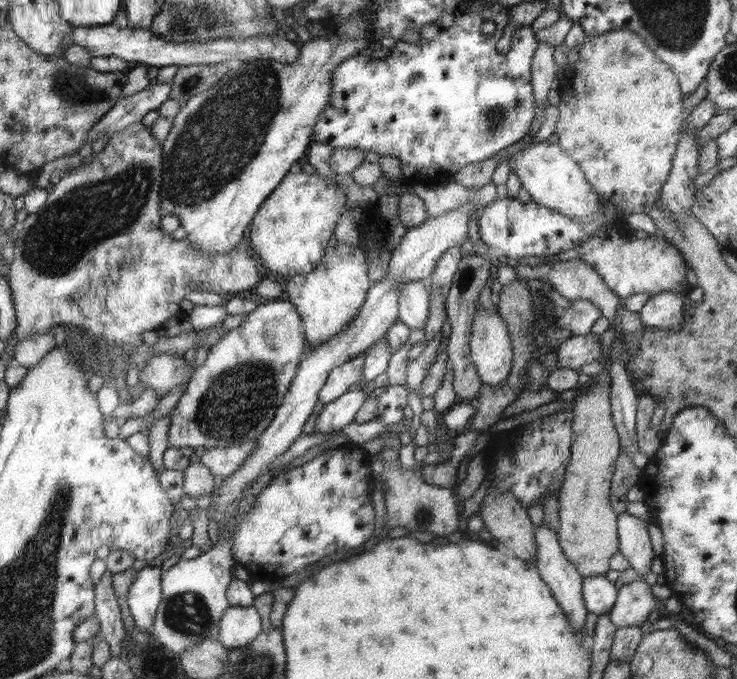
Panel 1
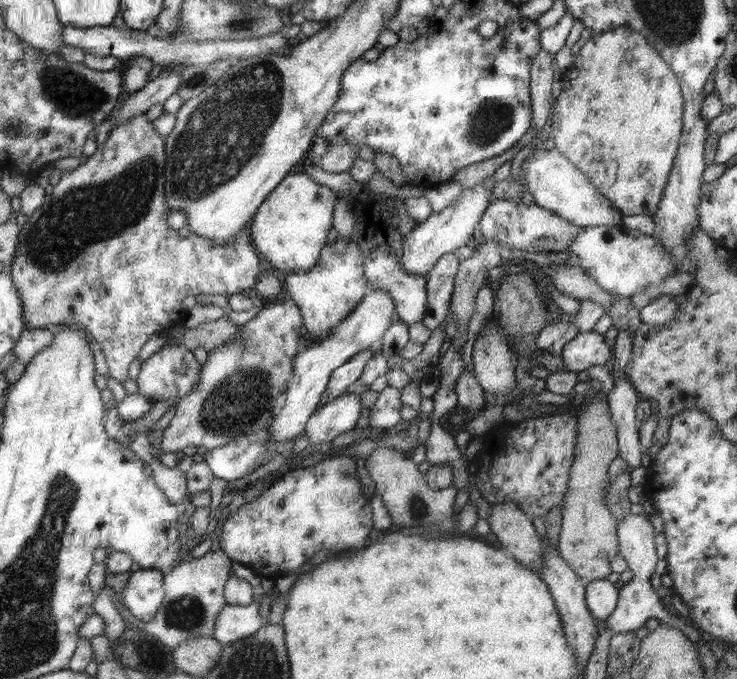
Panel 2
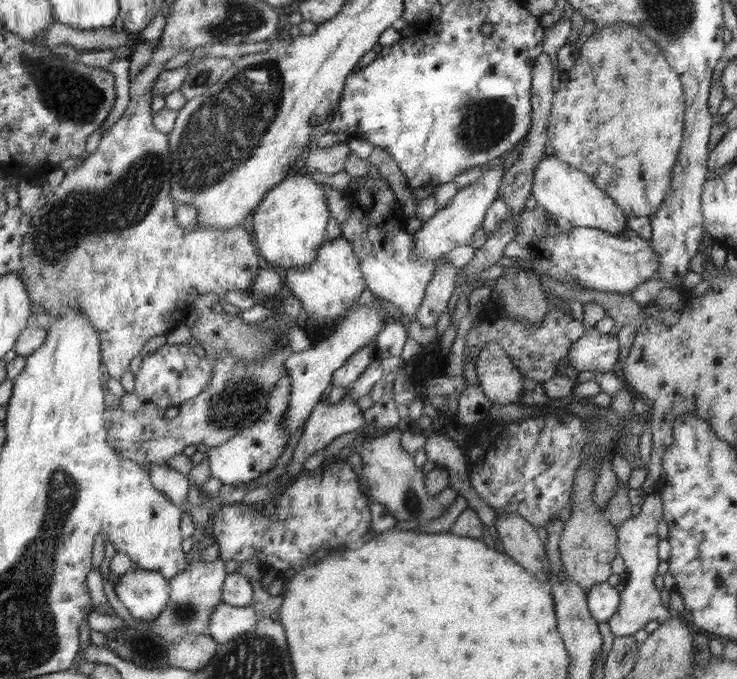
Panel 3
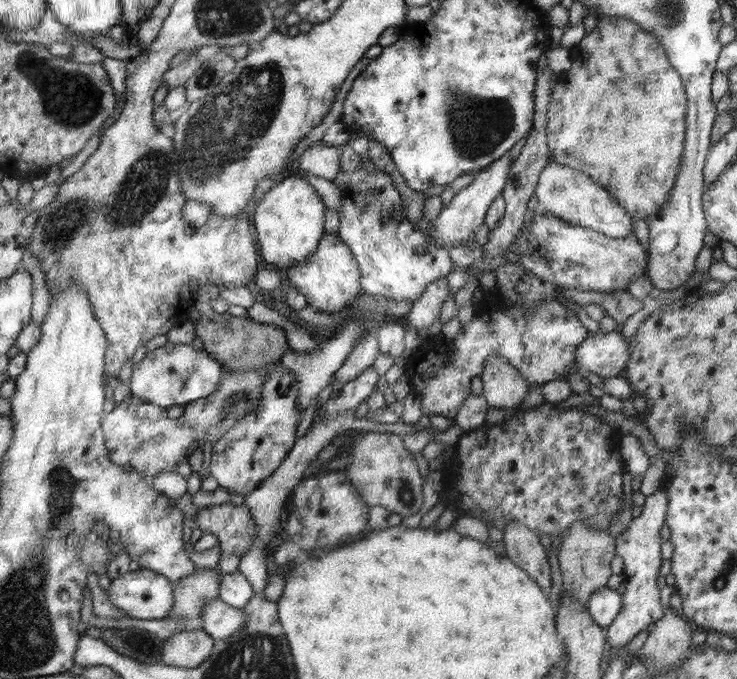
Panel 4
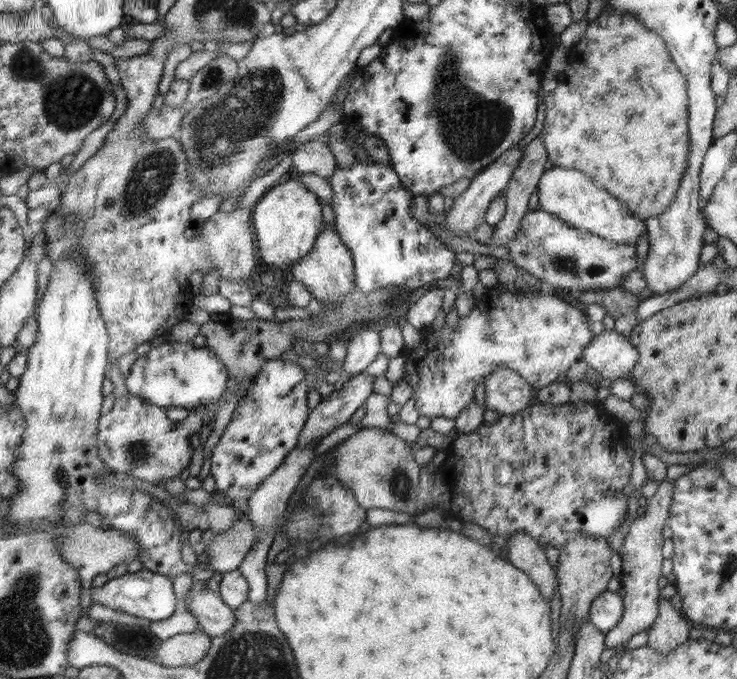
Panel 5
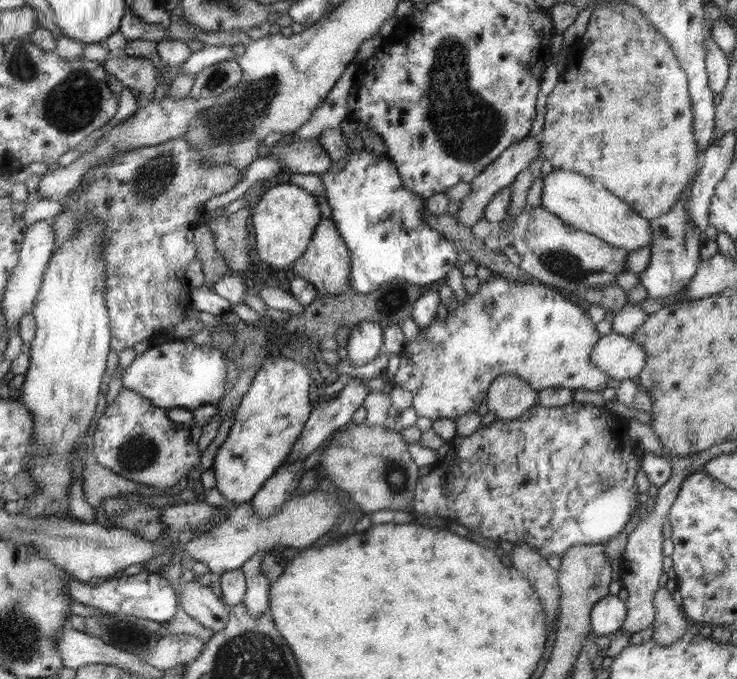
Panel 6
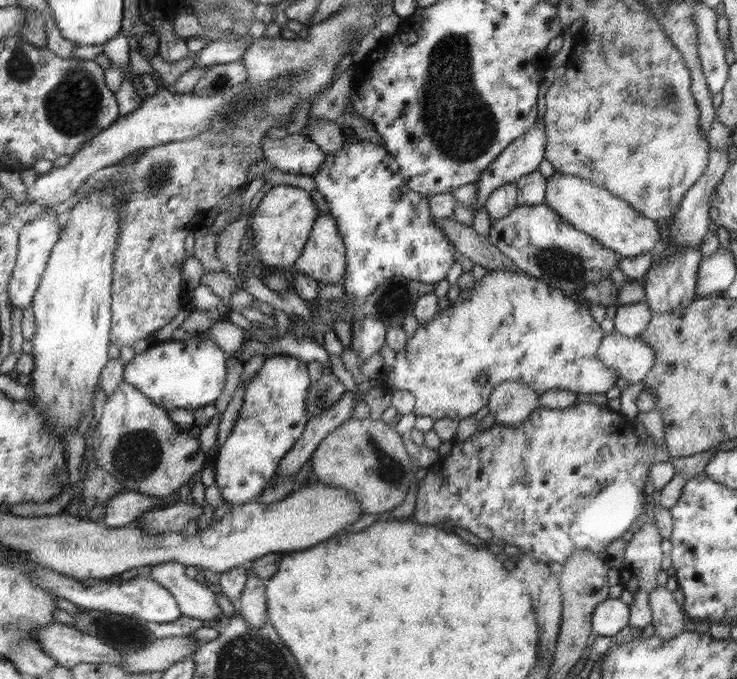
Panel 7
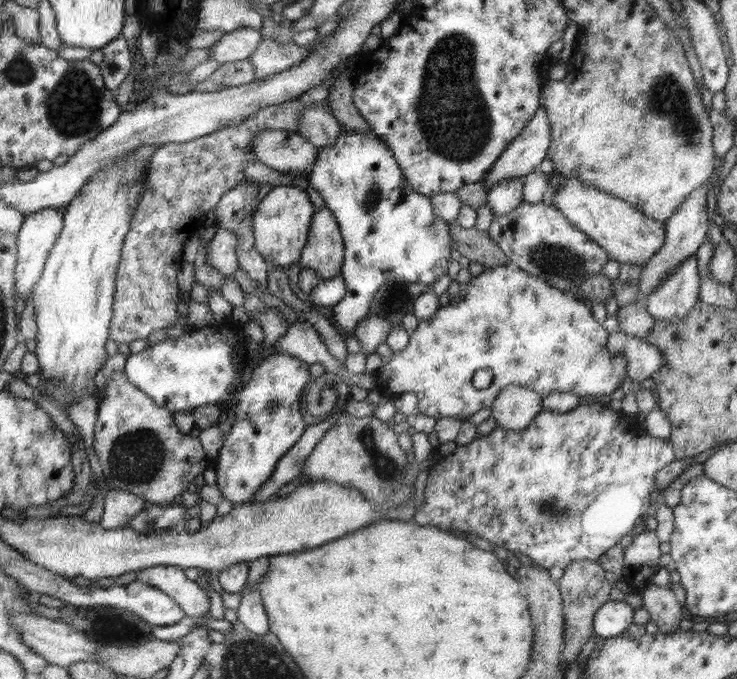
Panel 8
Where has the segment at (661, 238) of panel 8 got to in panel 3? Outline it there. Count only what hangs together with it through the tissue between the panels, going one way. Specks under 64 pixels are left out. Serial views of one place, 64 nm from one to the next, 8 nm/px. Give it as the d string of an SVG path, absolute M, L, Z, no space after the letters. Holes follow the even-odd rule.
M546 155L535 166L532 179L532 197L538 202L538 207L548 210L548 214L554 220L559 220L566 225L572 227L594 228L607 231L610 234L624 233L629 229L628 217L626 212L622 210L615 199L606 193L606 191L597 185L597 183L584 171L578 170L576 167L570 166L563 159L556 155Z

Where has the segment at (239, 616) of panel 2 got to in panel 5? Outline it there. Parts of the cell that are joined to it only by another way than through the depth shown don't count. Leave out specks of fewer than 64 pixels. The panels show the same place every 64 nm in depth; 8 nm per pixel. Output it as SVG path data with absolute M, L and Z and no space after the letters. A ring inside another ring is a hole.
M190 590L186 602L190 611L200 624L201 630L208 636L224 636L236 624L235 609L223 601L221 595L215 591Z

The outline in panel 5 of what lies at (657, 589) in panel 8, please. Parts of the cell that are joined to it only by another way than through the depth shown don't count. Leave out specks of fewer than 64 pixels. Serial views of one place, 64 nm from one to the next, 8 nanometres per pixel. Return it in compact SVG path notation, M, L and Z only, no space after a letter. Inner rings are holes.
M660 599L660 614L648 633L647 645L659 654L670 654L690 638L693 624L681 615L670 599Z

